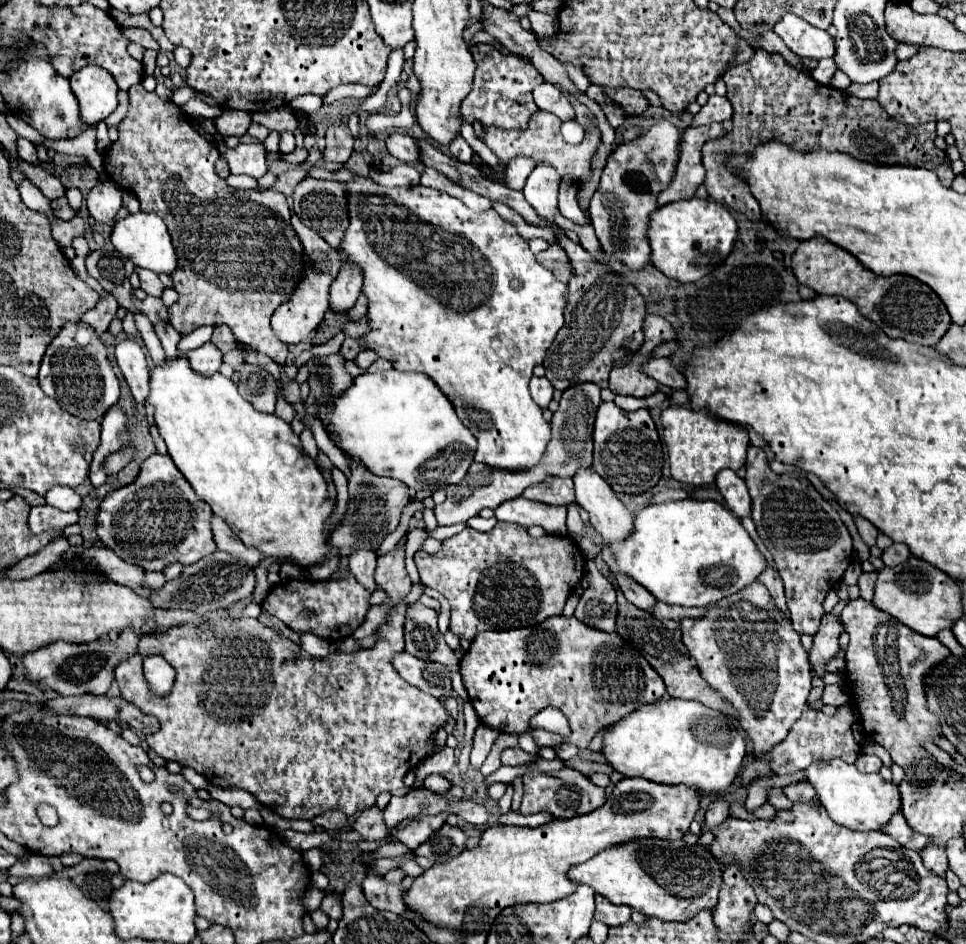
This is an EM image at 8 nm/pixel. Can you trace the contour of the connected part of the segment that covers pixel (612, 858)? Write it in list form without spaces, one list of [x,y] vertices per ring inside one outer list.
[[[636,839],[636,841],[630,841],[626,845],[618,845],[618,847],[612,847],[604,853],[598,853],[596,857],[588,859],[586,863],[582,865],[576,865],[568,871],[568,877],[574,881],[574,883],[584,883],[584,885],[590,885],[596,893],[604,895],[606,899],[610,899],[614,905],[628,905],[632,907],[634,911],[642,913],[646,919],[660,919],[660,921],[690,921],[696,913],[700,913],[702,909],[714,909],[716,903],[718,903],[718,893],[720,893],[720,887],[722,887],[722,869],[720,869],[720,863],[712,857],[712,853],[708,851],[708,847],[700,845],[700,843],[694,843],[694,845],[688,845],[686,841],[664,841],[664,839]]]

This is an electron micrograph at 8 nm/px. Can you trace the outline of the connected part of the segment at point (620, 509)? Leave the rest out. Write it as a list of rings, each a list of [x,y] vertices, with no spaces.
[[[582,469],[576,473],[574,485],[576,501],[588,511],[590,523],[602,535],[604,545],[620,543],[632,533],[632,513],[594,469]]]

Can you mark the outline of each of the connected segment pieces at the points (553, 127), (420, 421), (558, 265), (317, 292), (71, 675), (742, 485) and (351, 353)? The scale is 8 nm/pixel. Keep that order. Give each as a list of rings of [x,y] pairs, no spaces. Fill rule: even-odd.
[[[536,111],[532,115],[532,121],[528,125],[528,129],[524,133],[520,131],[500,131],[500,129],[486,129],[484,131],[484,143],[498,155],[500,161],[508,163],[512,157],[518,155],[526,155],[526,157],[536,157],[536,163],[546,161],[550,163],[562,177],[564,175],[572,175],[576,181],[582,181],[588,173],[590,173],[590,159],[596,153],[598,145],[600,145],[600,131],[590,127],[586,131],[586,137],[582,143],[578,145],[570,145],[562,139],[560,135],[560,125],[562,121],[558,117],[554,117],[552,113],[546,111]]]
[[[382,371],[382,373],[362,373],[354,377],[352,385],[338,397],[334,397],[332,407],[320,409],[320,421],[326,425],[330,439],[348,455],[360,461],[370,473],[392,477],[406,483],[410,489],[444,489],[452,483],[458,483],[476,451],[476,437],[452,411],[452,403],[436,389],[430,377],[422,373],[404,373],[404,371]]]
[[[552,243],[552,247],[548,251],[542,251],[536,255],[536,259],[546,267],[546,269],[552,269],[552,273],[556,277],[560,277],[560,281],[568,281],[572,271],[570,271],[570,263],[566,259],[566,253],[562,253],[558,249],[558,245]]]
[[[292,215],[290,219],[302,247],[304,247],[304,261],[306,261],[306,269],[302,273],[302,281],[294,287],[292,297],[288,301],[284,301],[272,315],[272,329],[276,333],[276,337],[284,343],[302,343],[306,341],[306,337],[322,323],[324,313],[328,311],[328,291],[330,291],[330,283],[336,279],[340,267],[342,267],[342,257],[338,253],[338,249],[330,247],[318,233],[314,233],[312,229],[308,229],[296,215]]]
[[[148,617],[148,621],[144,623],[144,627],[140,631],[132,631],[132,629],[124,629],[116,641],[92,641],[92,643],[68,643],[68,641],[56,641],[50,647],[32,651],[28,655],[22,657],[24,667],[28,669],[32,681],[44,683],[48,687],[52,687],[54,691],[58,691],[60,695],[106,695],[112,681],[114,681],[114,669],[126,661],[128,657],[138,653],[138,643],[144,635],[152,633],[152,629],[156,629],[156,621],[152,617]]]
[[[724,469],[716,477],[716,485],[718,485],[718,491],[722,493],[728,509],[734,515],[738,515],[738,517],[748,517],[750,515],[752,501],[750,501],[746,481],[742,477],[738,477],[732,469]]]
[[[346,337],[346,339],[344,339],[344,345],[340,347],[340,355],[342,355],[346,361],[350,361],[350,359],[354,359],[358,353],[360,353],[358,341],[356,341],[356,339]]]

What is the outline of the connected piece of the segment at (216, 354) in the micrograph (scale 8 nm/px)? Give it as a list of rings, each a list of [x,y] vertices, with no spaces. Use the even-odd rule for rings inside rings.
[[[212,341],[198,347],[198,349],[194,349],[194,351],[180,353],[180,357],[186,357],[190,361],[190,367],[198,375],[204,375],[204,377],[214,375],[222,365],[222,353],[218,351],[218,347]]]

